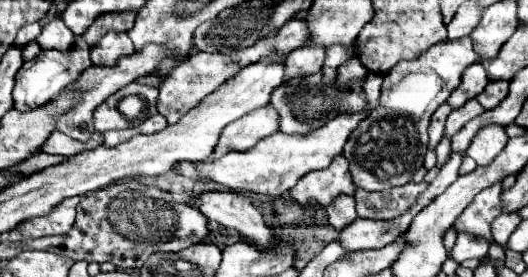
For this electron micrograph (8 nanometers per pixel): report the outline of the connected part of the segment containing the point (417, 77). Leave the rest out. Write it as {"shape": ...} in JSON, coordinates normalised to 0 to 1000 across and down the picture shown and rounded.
{"shape":[[[888,134],[828,155],[786,220],[756,220],[737,264],[725,271],[718,379],[725,379],[733,408],[748,408],[748,422],[778,422],[778,437],[786,437],[786,466],[794,466],[794,495],[801,495],[824,394],[866,321],[877,256],[903,213],[907,199],[896,184]]]}

